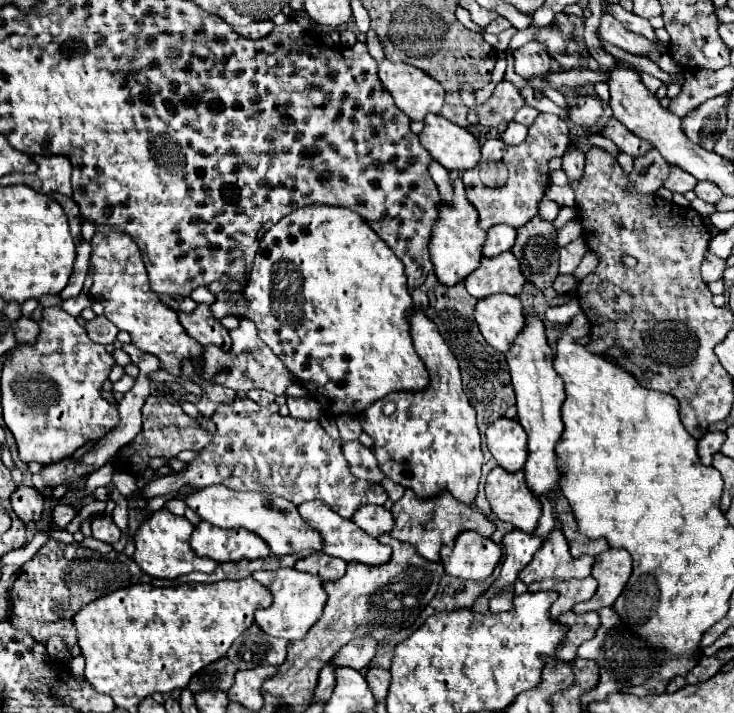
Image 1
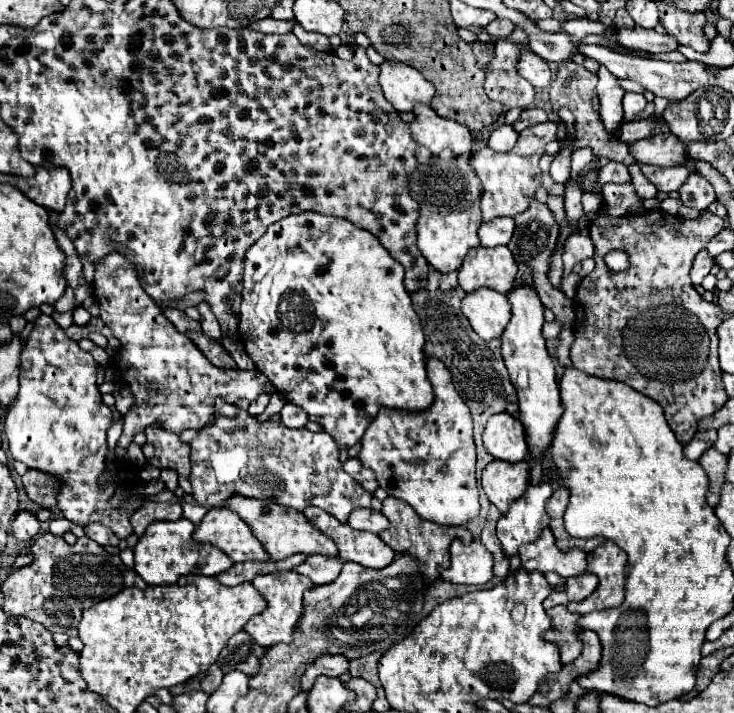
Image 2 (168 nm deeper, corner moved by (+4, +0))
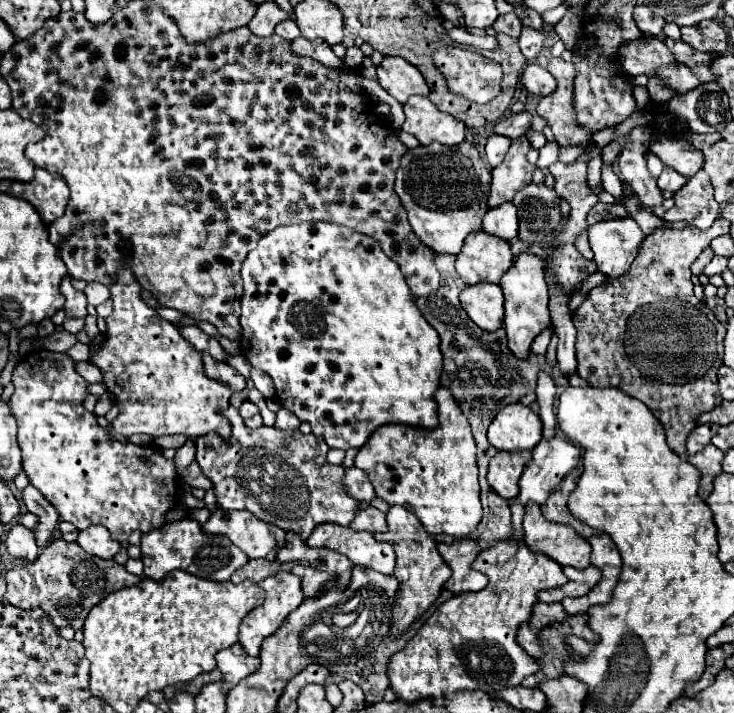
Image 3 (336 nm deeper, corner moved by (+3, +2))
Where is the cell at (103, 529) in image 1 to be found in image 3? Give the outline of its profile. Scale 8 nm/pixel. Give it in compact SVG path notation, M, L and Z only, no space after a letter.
M89 526L87 530L79 532L77 544L89 552L91 556L97 556L101 560L113 560L113 556L121 550L121 544L111 540L107 528L103 526Z

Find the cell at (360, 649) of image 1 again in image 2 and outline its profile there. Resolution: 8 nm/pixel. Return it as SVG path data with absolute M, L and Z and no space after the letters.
M324 654L320 656L316 662L312 662L304 676L302 676L302 690L310 690L314 680L320 676L320 674L326 674L326 676L342 676L348 672L348 666L350 666L350 660L344 656L344 654Z

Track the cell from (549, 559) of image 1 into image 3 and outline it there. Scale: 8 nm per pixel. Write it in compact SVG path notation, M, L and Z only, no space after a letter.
M539 504L525 506L523 528L525 528L525 544L531 550L551 556L561 566L573 566L579 570L589 566L589 554L591 554L589 542L583 536L577 536L577 532L573 532L573 528L569 526L545 520Z

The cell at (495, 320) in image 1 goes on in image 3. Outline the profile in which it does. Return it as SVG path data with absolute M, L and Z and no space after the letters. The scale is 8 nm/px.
M481 282L467 286L461 292L461 306L485 332L495 332L503 326L503 292L497 284Z

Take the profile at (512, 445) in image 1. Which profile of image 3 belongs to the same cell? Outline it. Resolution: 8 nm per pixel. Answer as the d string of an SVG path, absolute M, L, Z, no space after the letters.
M521 402L505 406L489 426L487 438L497 450L533 450L543 438L541 418Z

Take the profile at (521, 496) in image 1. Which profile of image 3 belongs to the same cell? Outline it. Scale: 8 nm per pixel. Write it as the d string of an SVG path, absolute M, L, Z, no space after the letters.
M497 452L489 462L487 480L491 488L505 500L515 498L519 492L519 478L523 466L529 462L531 452Z

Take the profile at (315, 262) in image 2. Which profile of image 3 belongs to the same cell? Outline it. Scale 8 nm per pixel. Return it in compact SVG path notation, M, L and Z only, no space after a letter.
M305 222L295 226L281 226L263 236L255 250L249 252L249 256L243 262L241 268L243 276L243 298L241 298L241 354L249 360L253 368L263 370L271 376L275 384L275 398L281 402L283 408L293 412L301 422L309 422L315 436L323 436L329 448L361 448L369 436L375 432L375 428L391 422L415 426L415 428L435 428L437 426L437 404L435 404L435 390L439 388L439 378L443 370L443 354L439 350L439 336L437 330L421 316L421 312L415 306L415 300L407 288L405 276L401 274L399 266L393 264L389 256L381 250L377 240L371 236L363 236L359 232L353 232L339 224L329 222Z

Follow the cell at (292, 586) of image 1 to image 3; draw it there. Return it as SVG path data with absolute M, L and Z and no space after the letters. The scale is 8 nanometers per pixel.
M279 572L277 576L265 578L259 582L259 586L265 590L265 602L247 614L239 628L239 644L245 648L245 652L249 656L259 656L259 646L261 646L263 638L271 636L283 624L283 620L305 600L303 590L301 590L301 578L291 572Z

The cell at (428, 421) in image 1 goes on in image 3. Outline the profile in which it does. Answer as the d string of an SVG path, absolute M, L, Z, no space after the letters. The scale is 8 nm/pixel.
M443 386L437 390L437 406L439 406L437 428L425 430L425 428L413 428L405 424L385 424L371 434L365 446L359 448L355 456L355 466L367 472L377 498L385 500L389 506L401 504L403 508L409 508L421 520L429 536L449 534L453 538L463 538L477 530L477 524L481 522L481 516L483 516L483 508L479 502L477 462L475 462L477 448L475 448L475 440L473 440L467 418L463 416L451 392Z

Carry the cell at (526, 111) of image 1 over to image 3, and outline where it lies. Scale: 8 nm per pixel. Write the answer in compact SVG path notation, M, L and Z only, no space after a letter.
M531 112L509 114L507 118L503 118L503 120L499 120L495 124L493 132L501 134L501 136L507 136L507 138L519 138L519 136L523 136L531 128L531 118L533 118Z

